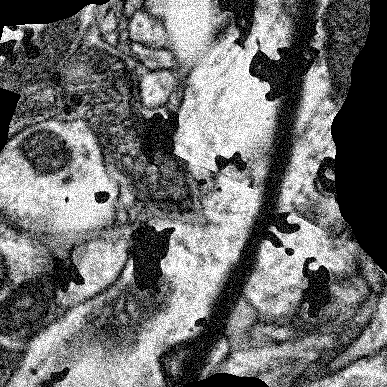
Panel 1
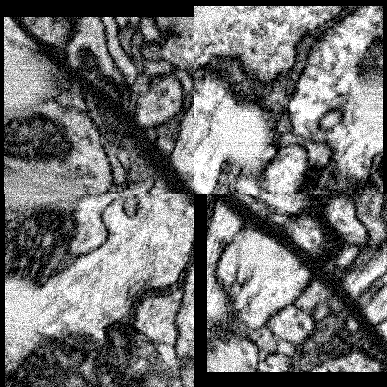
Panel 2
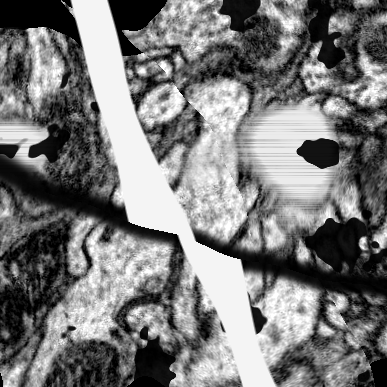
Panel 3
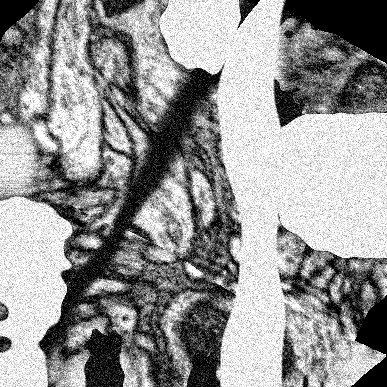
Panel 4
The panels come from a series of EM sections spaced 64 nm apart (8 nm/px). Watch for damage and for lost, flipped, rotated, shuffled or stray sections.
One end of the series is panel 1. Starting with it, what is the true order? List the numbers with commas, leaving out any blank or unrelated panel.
1, 2, 3, 4

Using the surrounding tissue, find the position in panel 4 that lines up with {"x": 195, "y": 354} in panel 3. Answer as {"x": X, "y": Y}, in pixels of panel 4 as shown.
{"x": 76, "y": 64}

